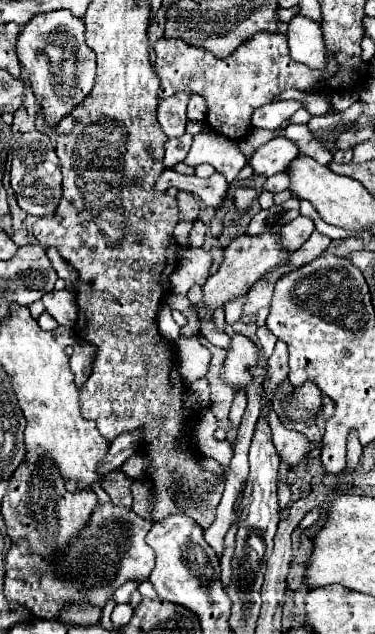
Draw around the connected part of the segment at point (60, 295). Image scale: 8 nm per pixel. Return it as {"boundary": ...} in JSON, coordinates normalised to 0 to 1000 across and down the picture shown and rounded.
{"boundary":[[[181,457],[123,461],[112,476],[160,514],[197,514],[203,511],[203,502],[208,502],[203,470]]]}

